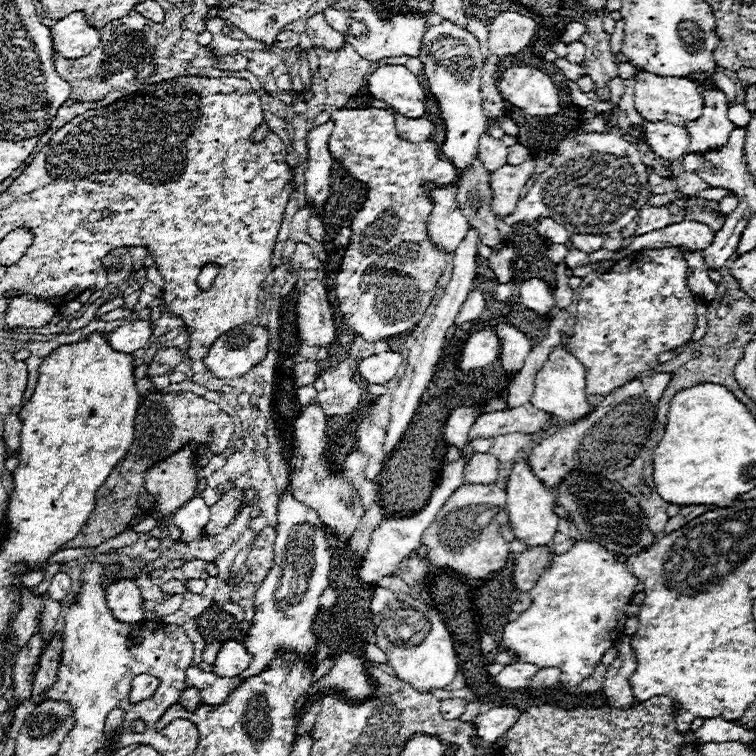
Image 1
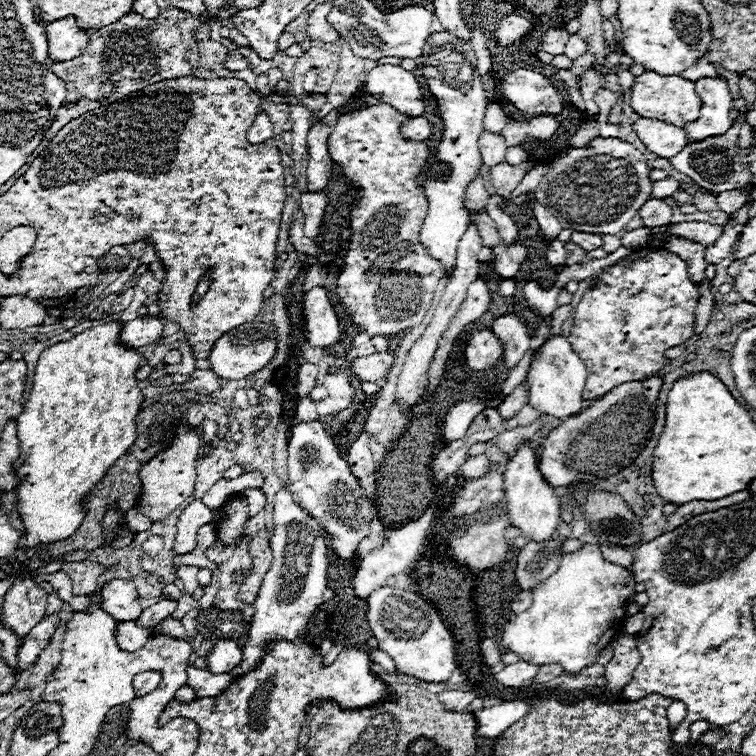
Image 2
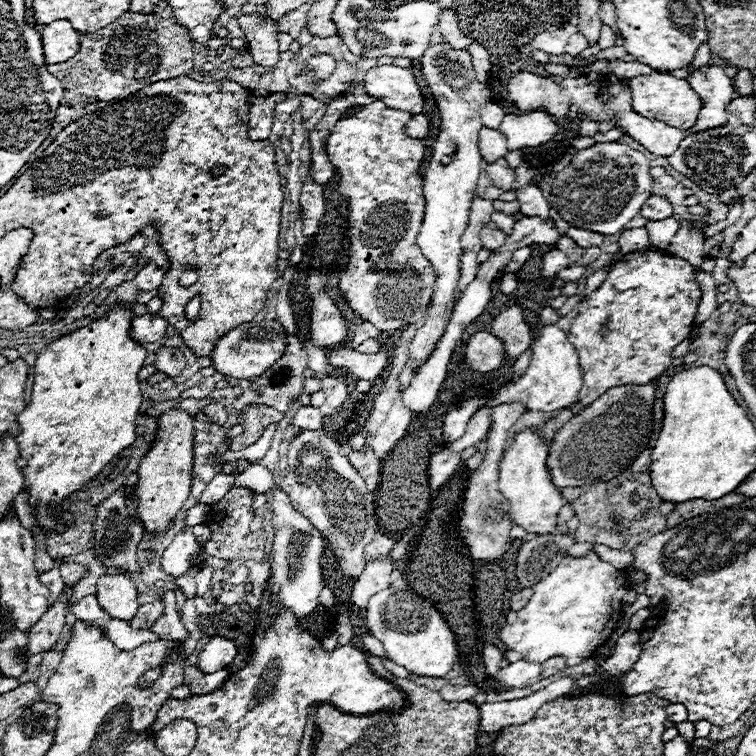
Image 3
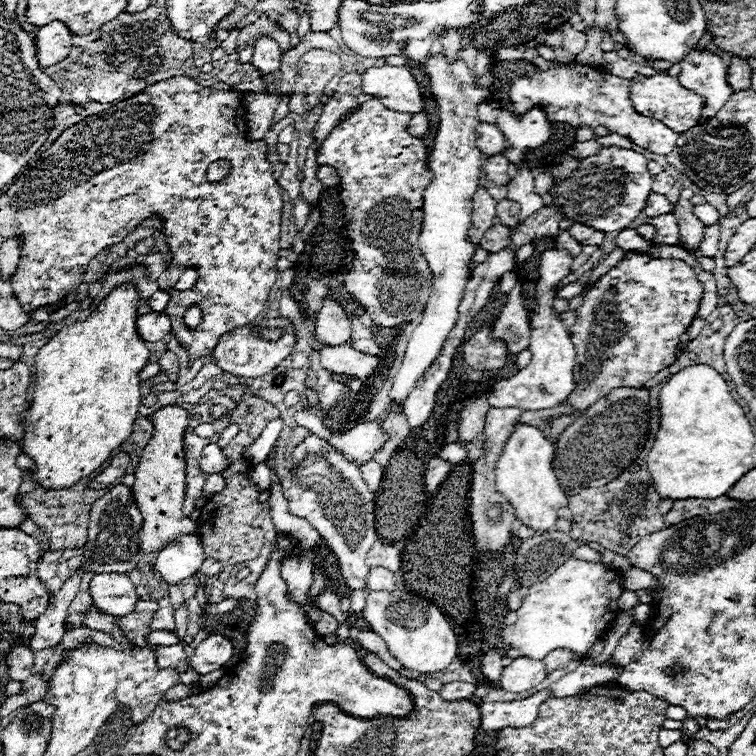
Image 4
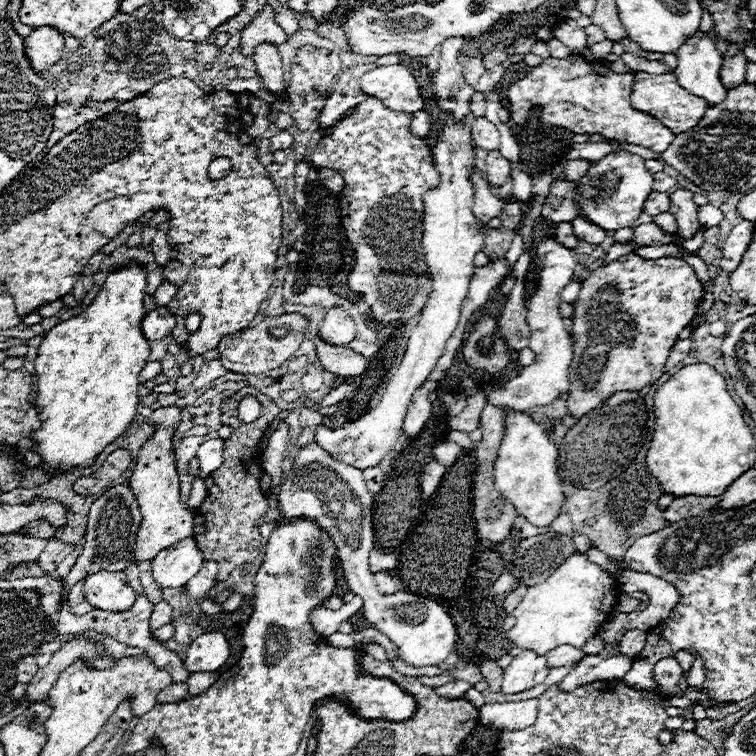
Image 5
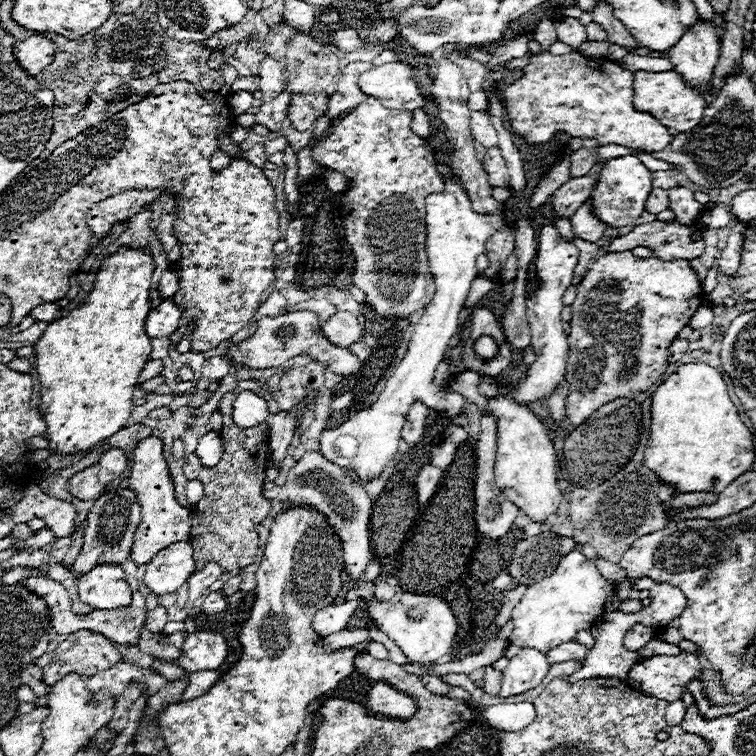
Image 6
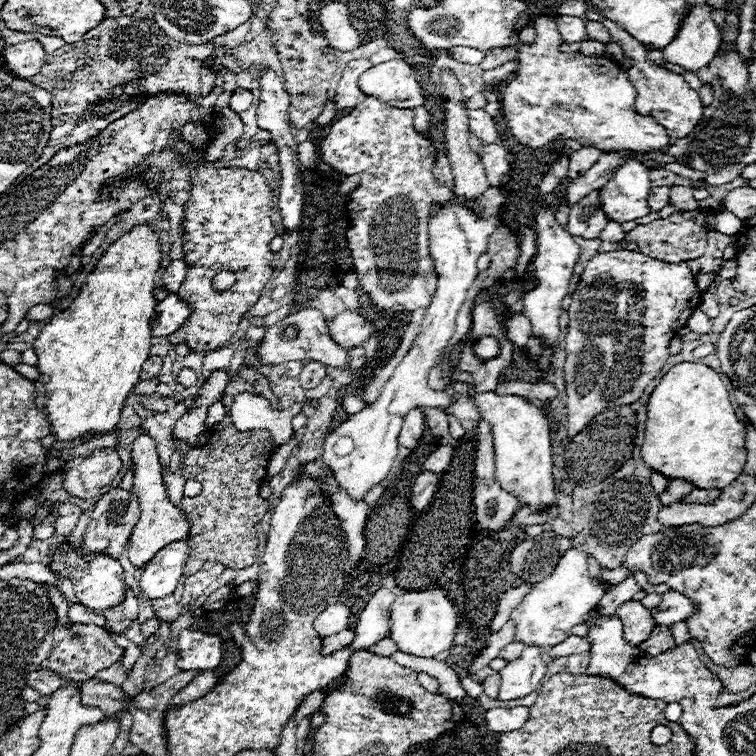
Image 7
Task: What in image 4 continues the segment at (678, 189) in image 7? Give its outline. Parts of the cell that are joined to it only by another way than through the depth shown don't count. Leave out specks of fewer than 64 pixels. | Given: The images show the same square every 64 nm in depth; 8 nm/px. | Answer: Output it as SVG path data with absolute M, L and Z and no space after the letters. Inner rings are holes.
M684 188L678 196L678 204L674 206L672 214L678 218L678 226L680 226L680 242L684 244L684 248L692 248L692 246L698 246L704 238L704 224L694 216L692 212L692 204L690 204L690 198L694 196L692 190Z

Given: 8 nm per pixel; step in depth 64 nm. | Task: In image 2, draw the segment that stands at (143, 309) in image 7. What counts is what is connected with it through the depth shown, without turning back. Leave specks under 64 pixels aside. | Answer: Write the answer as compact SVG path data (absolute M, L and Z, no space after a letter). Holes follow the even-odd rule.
M118 320L92 326L70 340L46 348L38 358L30 398L24 404L24 412L16 418L22 458L22 466L18 468L20 486L16 488L18 510L24 522L20 546L34 550L38 542L48 544L52 540L68 538L84 518L80 504L82 496L88 494L106 470L136 442L136 414L142 404L136 372L142 354L136 348L126 348L118 342L122 326L124 324Z

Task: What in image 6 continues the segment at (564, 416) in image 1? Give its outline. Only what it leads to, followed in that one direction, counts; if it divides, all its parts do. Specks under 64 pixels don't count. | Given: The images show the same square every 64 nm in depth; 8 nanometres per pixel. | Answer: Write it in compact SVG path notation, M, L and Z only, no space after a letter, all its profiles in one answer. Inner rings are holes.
M552 224L542 226L540 236L538 236L538 254L534 258L536 274L542 282L540 282L538 290L532 296L528 296L528 300L526 300L526 316L528 316L530 330L532 330L530 346L536 350L536 362L530 364L526 380L518 384L518 392L508 394L506 388L500 388L498 396L516 398L522 404L538 402L538 400L546 400L550 394L554 394L556 386L562 382L562 378L566 374L566 360L570 354L568 342L566 342L566 332L562 328L562 318L560 318L560 312L564 308L562 296L572 282L572 272L578 262L578 256L580 256L580 250L574 246L574 242L566 242L564 238L560 238L556 226L552 226Z

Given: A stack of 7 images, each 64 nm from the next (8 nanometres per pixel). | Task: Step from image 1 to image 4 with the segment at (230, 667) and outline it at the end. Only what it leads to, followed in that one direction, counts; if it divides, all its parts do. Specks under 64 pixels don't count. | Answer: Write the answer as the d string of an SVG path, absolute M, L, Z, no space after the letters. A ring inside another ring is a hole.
M212 634L194 648L194 656L190 658L190 668L196 670L198 674L210 674L222 668L230 660L232 650L234 648L228 638L224 638L222 634Z

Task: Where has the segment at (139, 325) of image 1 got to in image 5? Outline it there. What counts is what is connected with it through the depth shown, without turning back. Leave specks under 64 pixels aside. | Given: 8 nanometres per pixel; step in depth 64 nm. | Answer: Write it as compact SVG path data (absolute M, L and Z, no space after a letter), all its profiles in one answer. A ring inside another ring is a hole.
M166 306L148 312L146 318L142 320L142 332L148 340L160 340L164 336L170 336L174 326L176 326L176 318Z

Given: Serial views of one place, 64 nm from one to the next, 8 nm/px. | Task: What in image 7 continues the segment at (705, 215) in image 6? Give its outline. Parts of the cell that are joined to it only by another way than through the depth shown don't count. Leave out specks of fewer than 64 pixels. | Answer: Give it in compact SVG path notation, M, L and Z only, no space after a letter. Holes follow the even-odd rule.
M718 208L716 214L712 214L712 218L708 218L708 226L714 226L714 230L718 230L726 236L734 236L742 228L742 220L736 218L732 212Z

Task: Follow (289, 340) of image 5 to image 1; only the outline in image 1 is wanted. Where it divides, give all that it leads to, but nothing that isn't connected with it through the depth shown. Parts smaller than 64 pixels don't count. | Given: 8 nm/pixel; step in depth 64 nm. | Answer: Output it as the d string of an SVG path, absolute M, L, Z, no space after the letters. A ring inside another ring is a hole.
M260 324L236 326L212 344L204 364L216 378L240 378L266 358L268 340L270 334Z

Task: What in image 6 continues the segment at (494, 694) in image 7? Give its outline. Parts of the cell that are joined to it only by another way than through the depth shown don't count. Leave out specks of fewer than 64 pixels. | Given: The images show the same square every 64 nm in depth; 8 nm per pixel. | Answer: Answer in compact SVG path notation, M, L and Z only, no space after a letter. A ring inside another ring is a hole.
M492 666L486 668L486 676L484 676L484 686L482 690L490 696L498 696L500 692L500 682L502 682L502 672L500 670L494 670Z

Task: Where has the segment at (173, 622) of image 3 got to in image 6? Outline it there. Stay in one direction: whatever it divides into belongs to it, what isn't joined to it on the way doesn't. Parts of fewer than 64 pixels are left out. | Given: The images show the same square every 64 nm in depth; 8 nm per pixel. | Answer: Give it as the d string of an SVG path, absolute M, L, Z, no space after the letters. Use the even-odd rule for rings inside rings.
M158 606L158 608L154 608L154 610L148 614L144 628L150 630L152 634L158 634L158 632L162 632L162 628L166 626L166 622L168 622L168 620L166 620L166 610L164 610L162 606Z

